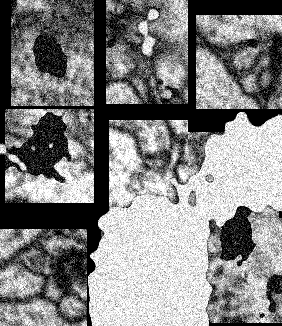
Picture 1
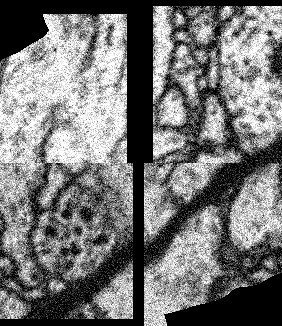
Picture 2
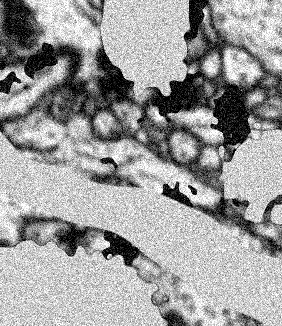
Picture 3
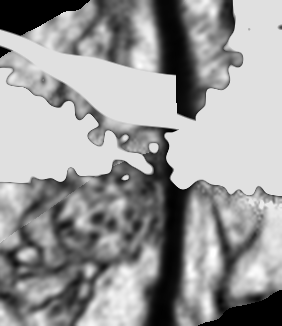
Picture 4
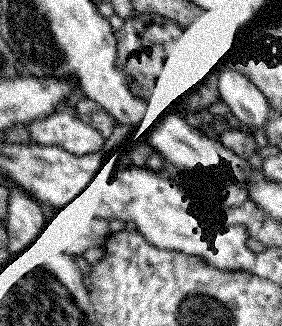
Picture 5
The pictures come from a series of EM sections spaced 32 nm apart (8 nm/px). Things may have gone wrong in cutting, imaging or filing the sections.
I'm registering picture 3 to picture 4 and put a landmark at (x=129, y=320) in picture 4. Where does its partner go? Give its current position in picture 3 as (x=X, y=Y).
(x=56, y=25)

